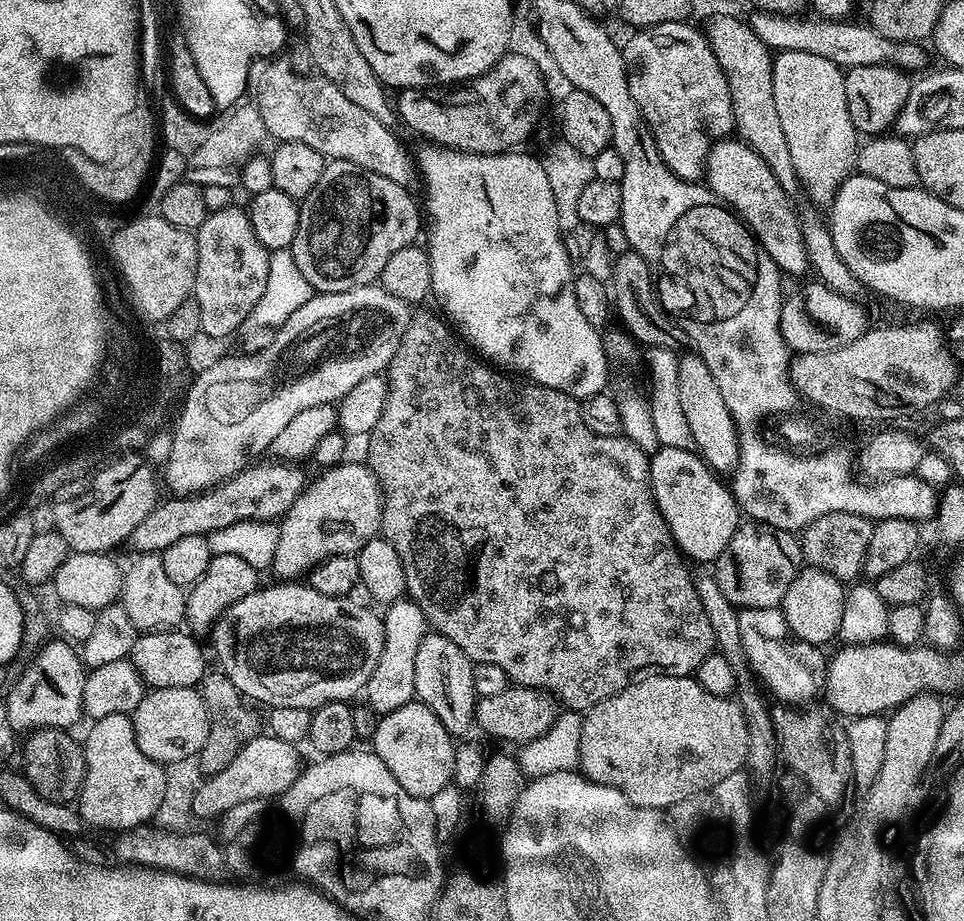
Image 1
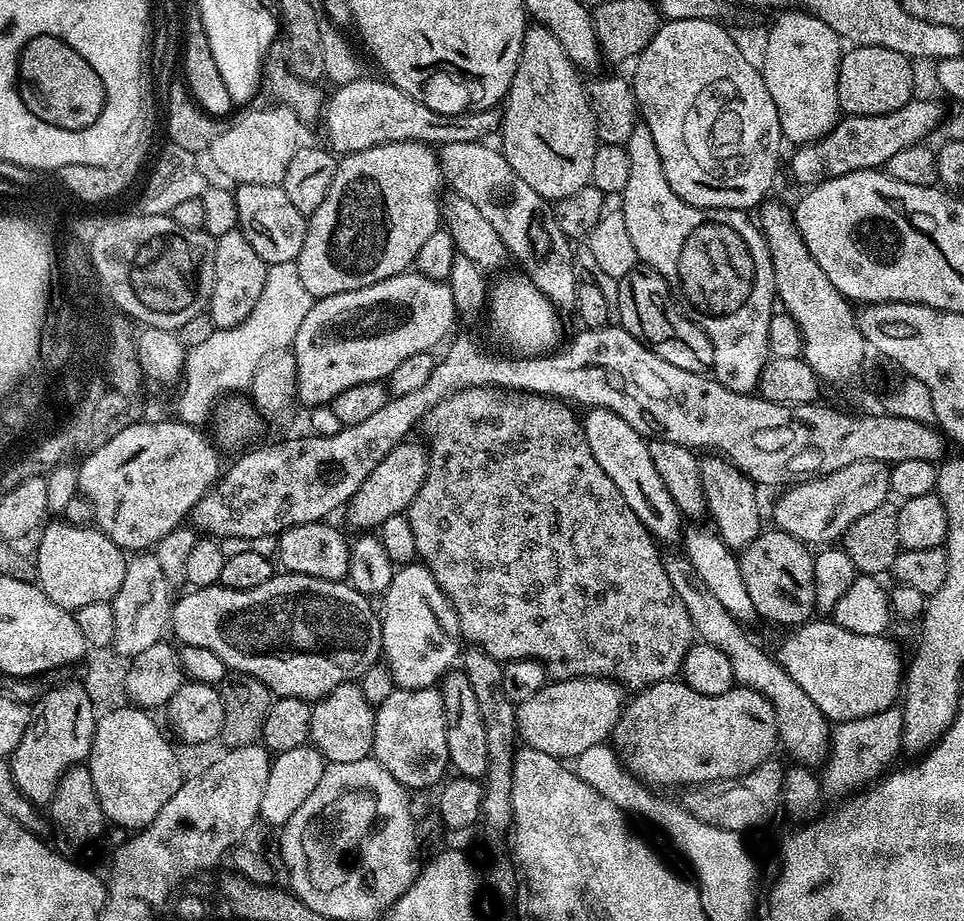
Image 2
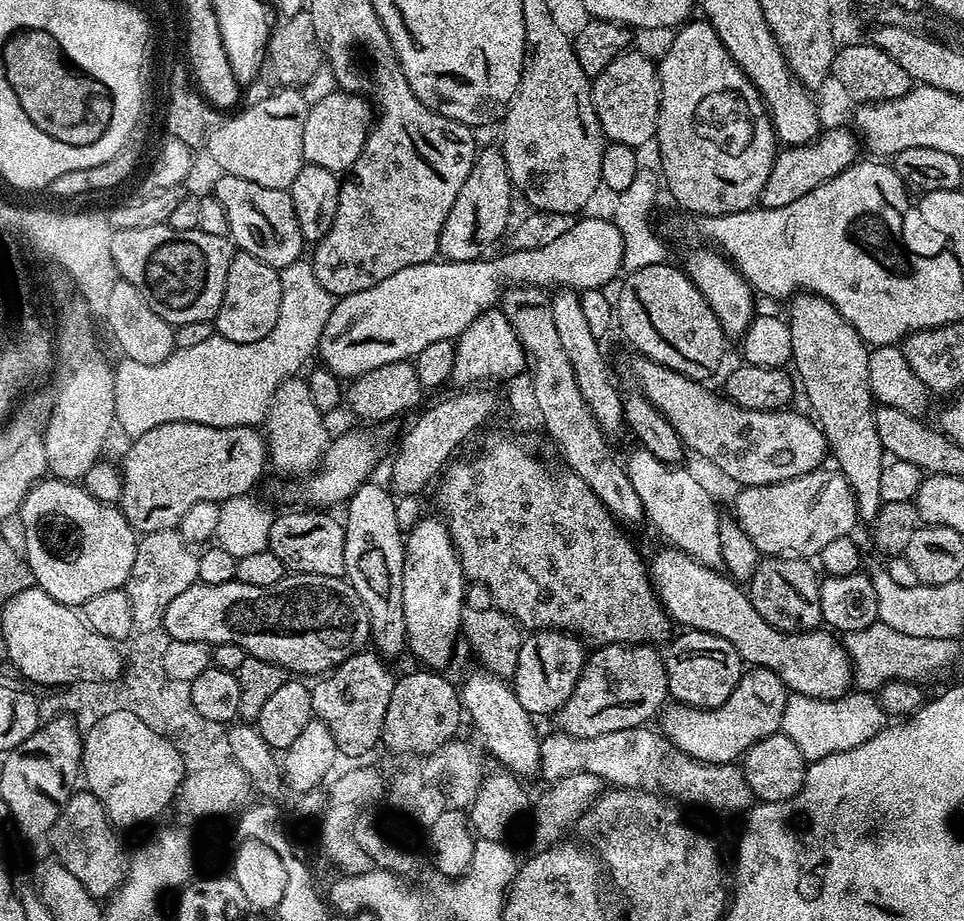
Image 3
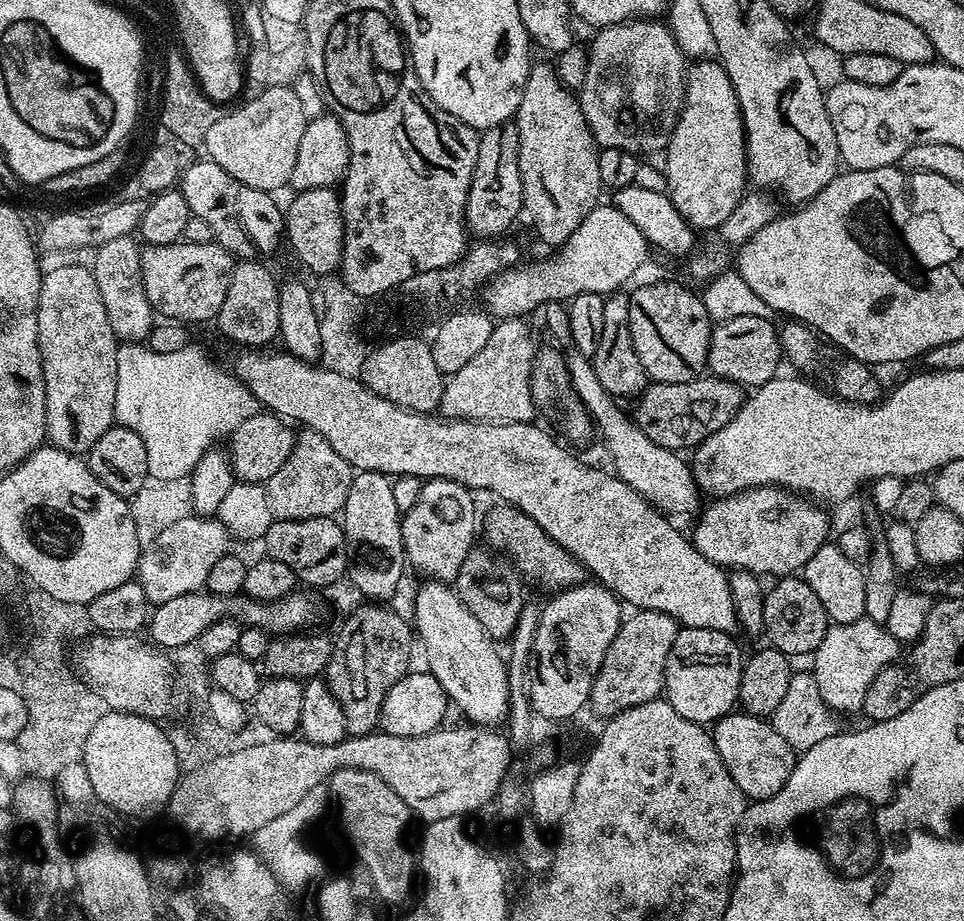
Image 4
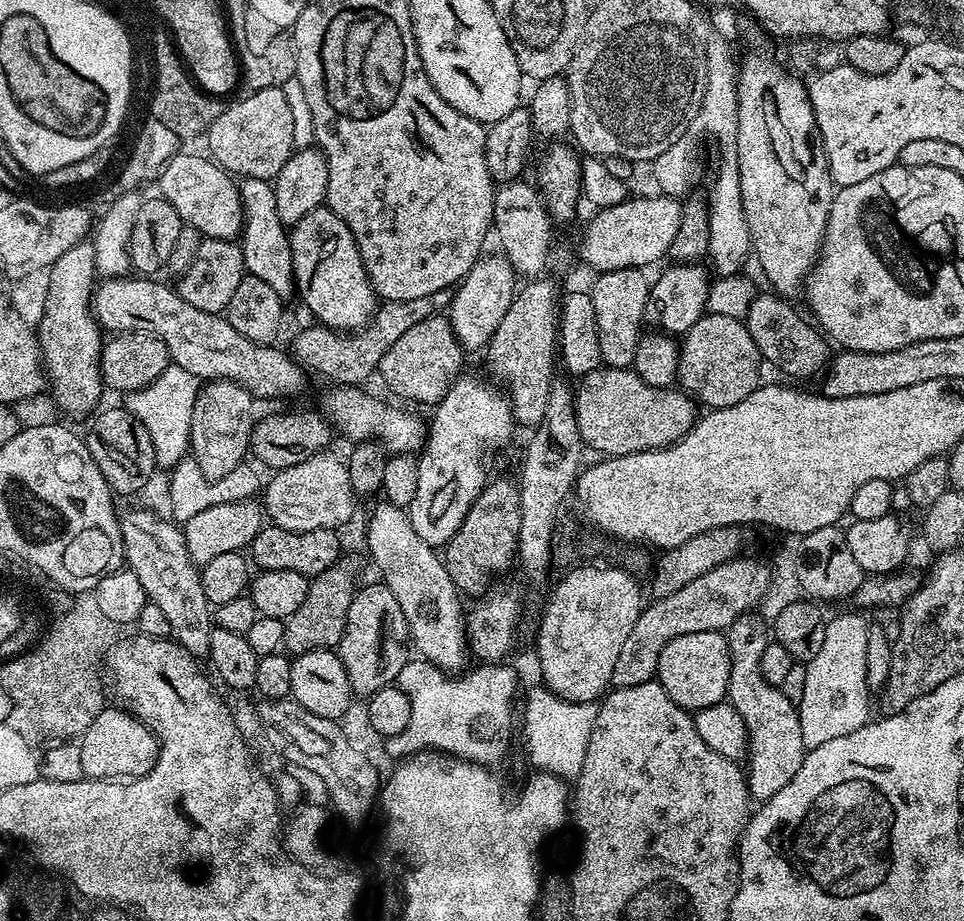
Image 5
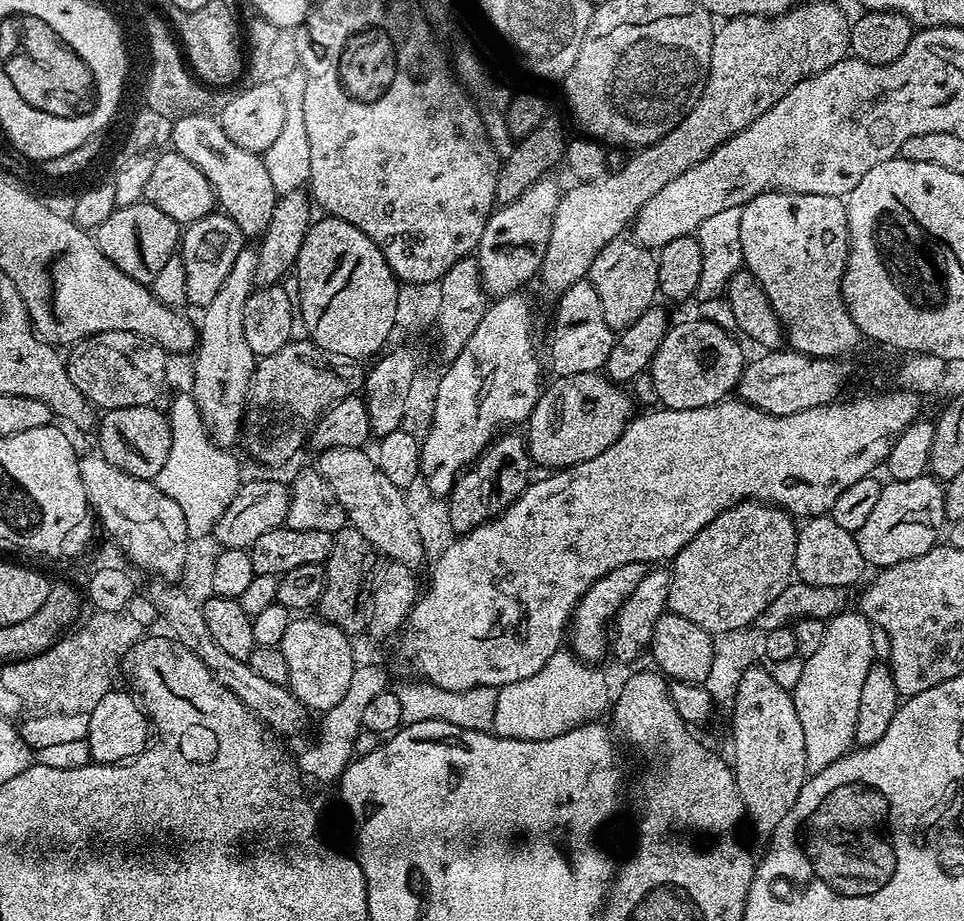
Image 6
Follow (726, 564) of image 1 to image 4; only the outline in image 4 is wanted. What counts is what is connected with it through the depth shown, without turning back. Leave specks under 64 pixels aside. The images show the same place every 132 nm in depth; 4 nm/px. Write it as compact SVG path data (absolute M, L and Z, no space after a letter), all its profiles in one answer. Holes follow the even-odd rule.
M799 575L777 579L773 584L776 585L764 593L763 635L768 636L767 643L789 658L807 657L815 653L830 623L826 610L822 610L822 602L818 602L814 590L810 590L810 586Z

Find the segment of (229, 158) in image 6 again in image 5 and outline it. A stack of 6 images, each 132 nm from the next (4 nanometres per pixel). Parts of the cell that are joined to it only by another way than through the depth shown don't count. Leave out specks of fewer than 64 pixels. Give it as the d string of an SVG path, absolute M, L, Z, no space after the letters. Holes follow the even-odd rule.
M258 178L241 179L240 197L244 207L244 230L238 238L238 243L244 255L244 271L254 278L262 278L285 302L296 292L294 278L294 258L292 257L292 242L289 229L278 218L278 206L274 202L272 184Z

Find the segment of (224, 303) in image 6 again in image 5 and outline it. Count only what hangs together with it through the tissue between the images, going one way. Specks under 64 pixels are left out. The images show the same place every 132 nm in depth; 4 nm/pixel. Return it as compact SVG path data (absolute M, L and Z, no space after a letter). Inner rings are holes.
M229 380L205 383L196 395L188 442L191 459L196 459L205 481L226 478L230 470L245 463L250 452L254 427L252 404L254 405L254 397L242 386Z

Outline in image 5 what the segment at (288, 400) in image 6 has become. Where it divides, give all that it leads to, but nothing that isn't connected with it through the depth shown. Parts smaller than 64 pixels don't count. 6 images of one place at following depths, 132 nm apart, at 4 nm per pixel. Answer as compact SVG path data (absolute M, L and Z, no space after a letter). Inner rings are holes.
M447 291L435 292L424 300L390 300L381 303L372 315L369 324L359 329L355 335L346 332L336 332L332 328L325 328L323 324L313 323L312 328L304 328L292 340L291 355L297 364L309 373L321 372L326 379L332 380L336 386L360 386L368 375L375 373L380 367L382 358L410 326L422 322L426 317L440 314L449 307L450 296Z

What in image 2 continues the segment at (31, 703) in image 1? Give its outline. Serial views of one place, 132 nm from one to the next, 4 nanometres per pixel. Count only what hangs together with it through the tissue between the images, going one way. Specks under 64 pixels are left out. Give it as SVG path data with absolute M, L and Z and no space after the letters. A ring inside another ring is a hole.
M81 683L64 684L47 692L36 704L31 707L31 716L28 718L24 735L20 736L19 746L9 755L12 777L16 788L32 804L37 806L51 803L56 794L57 782L71 768L83 763L92 749L93 732L96 729L96 706L90 699Z

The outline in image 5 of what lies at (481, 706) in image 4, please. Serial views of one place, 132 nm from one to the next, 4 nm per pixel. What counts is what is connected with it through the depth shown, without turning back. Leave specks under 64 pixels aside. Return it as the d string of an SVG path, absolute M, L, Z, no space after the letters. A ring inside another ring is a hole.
M387 502L372 512L368 520L368 552L381 572L382 582L398 598L406 614L408 634L423 659L441 671L460 674L469 667L470 641L466 627L466 608L460 605L462 593L446 570L441 553L422 538L410 522L407 511Z

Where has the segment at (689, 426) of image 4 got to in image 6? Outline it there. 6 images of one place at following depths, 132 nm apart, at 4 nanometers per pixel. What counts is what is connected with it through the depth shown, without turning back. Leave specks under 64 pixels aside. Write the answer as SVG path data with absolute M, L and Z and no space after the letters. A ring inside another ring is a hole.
M587 372L573 376L556 376L553 384L541 391L534 410L526 421L526 443L528 455L533 465L540 464L544 470L563 470L572 468L575 464L590 462L590 458L598 458L602 450L614 446L624 432L629 420L633 419L634 400L623 387L617 386L600 372Z

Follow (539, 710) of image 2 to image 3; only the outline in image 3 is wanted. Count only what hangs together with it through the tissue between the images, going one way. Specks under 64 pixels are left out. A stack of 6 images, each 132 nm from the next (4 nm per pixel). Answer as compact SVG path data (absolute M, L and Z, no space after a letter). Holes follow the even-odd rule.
M602 644L595 649L596 652L587 657L582 674L578 678L578 682L574 686L574 690L570 694L570 698L560 707L558 713L559 731L565 732L565 734L573 736L574 738L598 738L598 734L610 734L613 730L626 730L627 728L639 728L649 723L648 719L655 717L657 713L665 707L666 701L669 699L668 695L668 675L664 669L664 662L662 659L662 652L659 647L647 644Z

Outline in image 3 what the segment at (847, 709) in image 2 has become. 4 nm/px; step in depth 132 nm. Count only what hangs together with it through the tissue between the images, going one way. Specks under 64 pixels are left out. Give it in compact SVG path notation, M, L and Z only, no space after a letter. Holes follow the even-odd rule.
M663 547L650 560L652 587L656 589L661 606L677 625L684 624L680 626L726 638L726 642L738 650L745 665L774 670L774 674L784 680L789 693L823 700L849 695L854 684L852 662L843 643L831 631L778 630L770 626L770 622L766 622L758 610L754 610L747 591L737 581L723 571L700 564L682 550Z

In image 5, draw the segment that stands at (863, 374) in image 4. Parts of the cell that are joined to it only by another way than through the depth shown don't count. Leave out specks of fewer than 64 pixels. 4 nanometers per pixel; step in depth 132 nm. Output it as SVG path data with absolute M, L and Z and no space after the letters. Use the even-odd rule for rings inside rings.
M773 292L757 293L745 316L745 324L750 330L754 344L758 346L761 359L785 372L788 376L797 376L804 380L807 376L819 377L825 371L830 360L829 341L824 334L809 320L804 320L799 312L785 297Z

